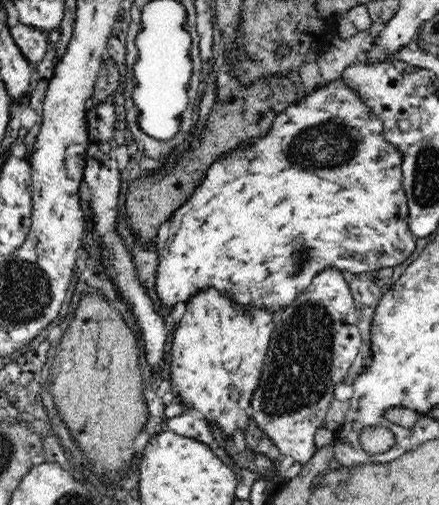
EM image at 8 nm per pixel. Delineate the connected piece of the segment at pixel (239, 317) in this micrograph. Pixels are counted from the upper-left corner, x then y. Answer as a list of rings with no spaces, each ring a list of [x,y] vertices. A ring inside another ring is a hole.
[[[215,289],[195,294],[193,299],[186,303],[185,313],[173,332],[171,368],[167,378],[172,384],[171,390],[183,399],[183,403],[187,403],[189,409],[197,409],[211,425],[219,426],[225,438],[226,435],[233,435],[235,429],[244,431],[252,419],[252,395],[261,381],[274,329],[273,312],[235,305],[231,298]]]

